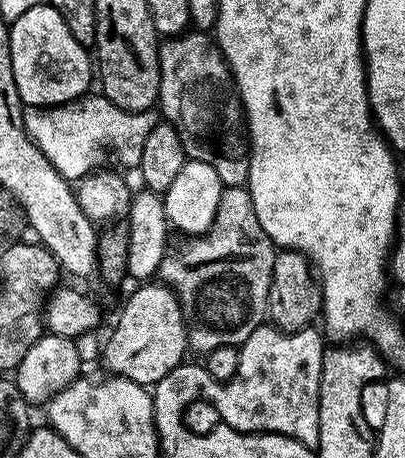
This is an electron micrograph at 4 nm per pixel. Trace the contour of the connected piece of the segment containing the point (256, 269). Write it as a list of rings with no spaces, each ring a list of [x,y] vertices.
[[[241,185],[226,187],[220,195],[215,221],[206,233],[187,236],[178,246],[175,244],[164,255],[157,276],[161,284],[169,285],[182,304],[186,317],[188,345],[199,355],[216,351],[216,347],[241,346],[268,317],[268,291],[272,287],[272,267],[276,246],[256,219],[256,207],[252,207],[249,188]]]

